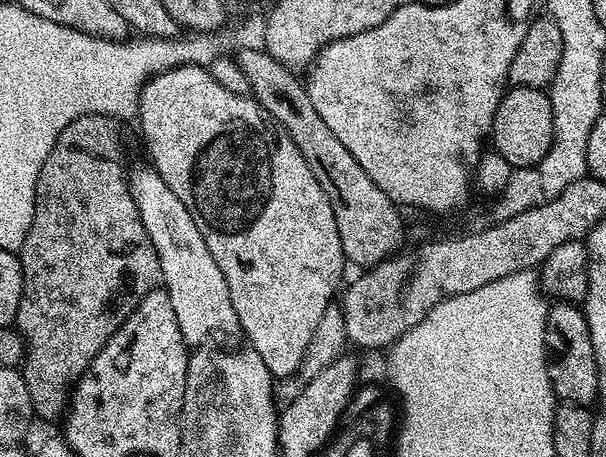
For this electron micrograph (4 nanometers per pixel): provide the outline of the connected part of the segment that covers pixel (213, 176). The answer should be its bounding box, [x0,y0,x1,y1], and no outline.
[137,65,347,379]

